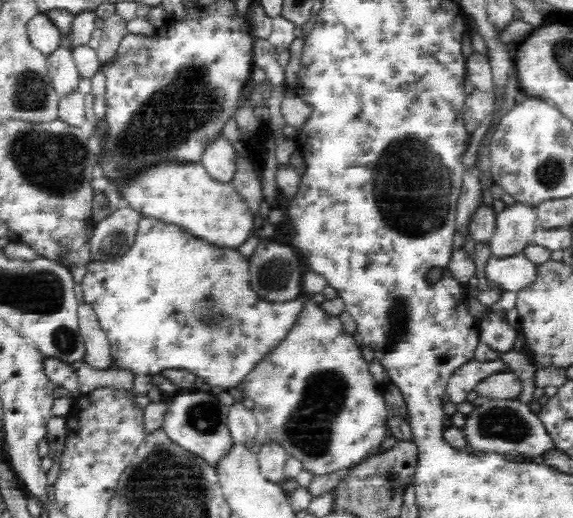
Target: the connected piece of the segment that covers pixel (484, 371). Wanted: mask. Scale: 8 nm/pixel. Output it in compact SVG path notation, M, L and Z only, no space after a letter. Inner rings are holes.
M500 358L492 362L478 362L476 359L468 361L449 378L445 393L454 404L460 404L466 401L466 396L481 380L500 372L506 372L506 363Z

